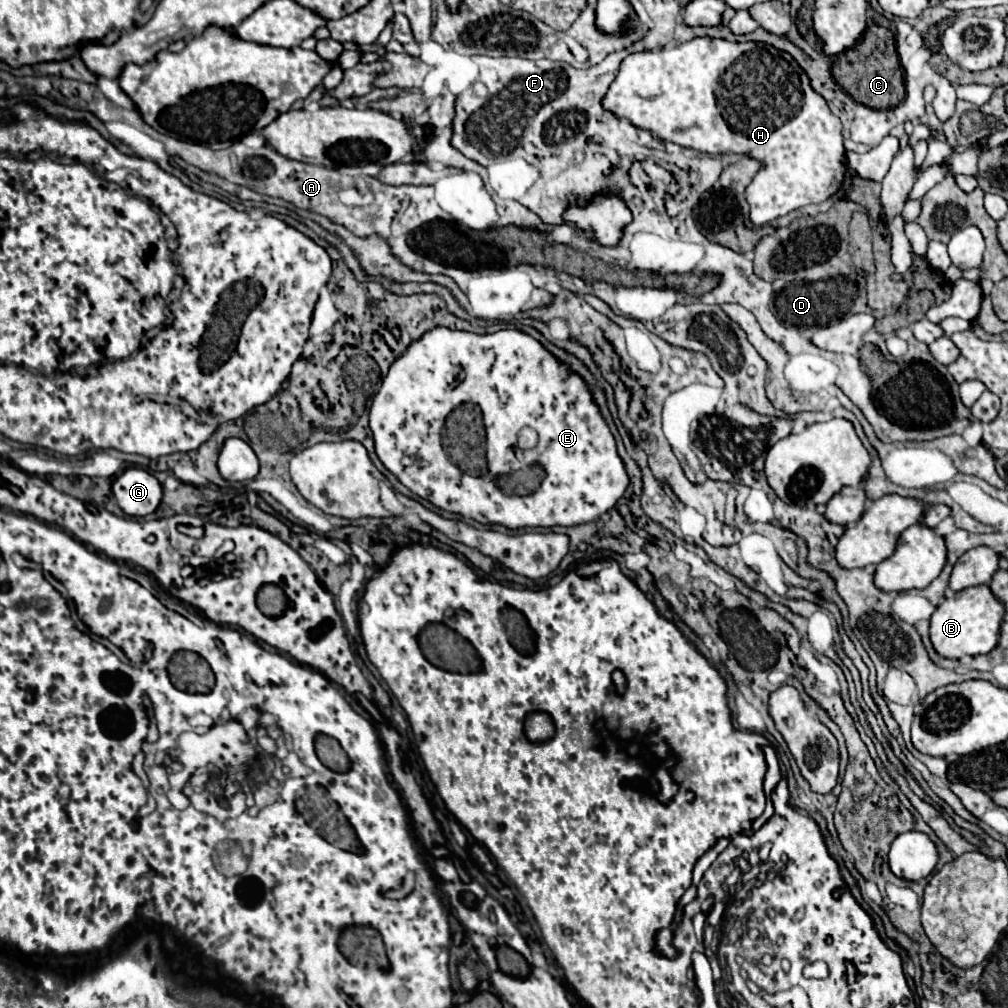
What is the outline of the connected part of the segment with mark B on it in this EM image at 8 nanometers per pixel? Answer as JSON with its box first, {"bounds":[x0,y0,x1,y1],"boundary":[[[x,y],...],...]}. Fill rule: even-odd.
{"bounds":[931,584,1005,658],"boundary":[[[987,584],[955,592],[943,604],[939,604],[935,614],[931,616],[931,642],[935,650],[945,658],[963,658],[965,654],[987,654],[999,644],[999,628],[1003,622],[1003,614],[1005,608],[1001,600],[991,592]]]}

